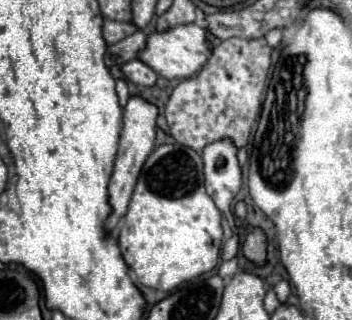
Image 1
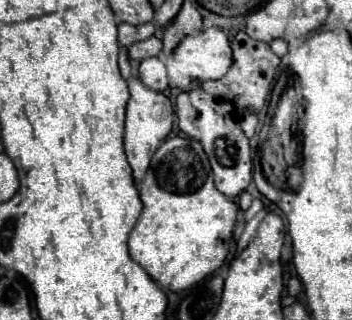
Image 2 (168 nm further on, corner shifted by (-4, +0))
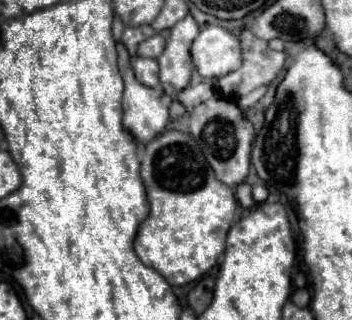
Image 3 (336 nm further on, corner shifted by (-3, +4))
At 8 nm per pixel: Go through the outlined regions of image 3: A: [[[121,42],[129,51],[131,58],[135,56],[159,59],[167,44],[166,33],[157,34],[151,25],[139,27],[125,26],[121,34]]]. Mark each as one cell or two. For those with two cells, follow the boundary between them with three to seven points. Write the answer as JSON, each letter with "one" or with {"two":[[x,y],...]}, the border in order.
{"A":{"two":[[157,34],[149,36],[137,47],[137,55]]}}

